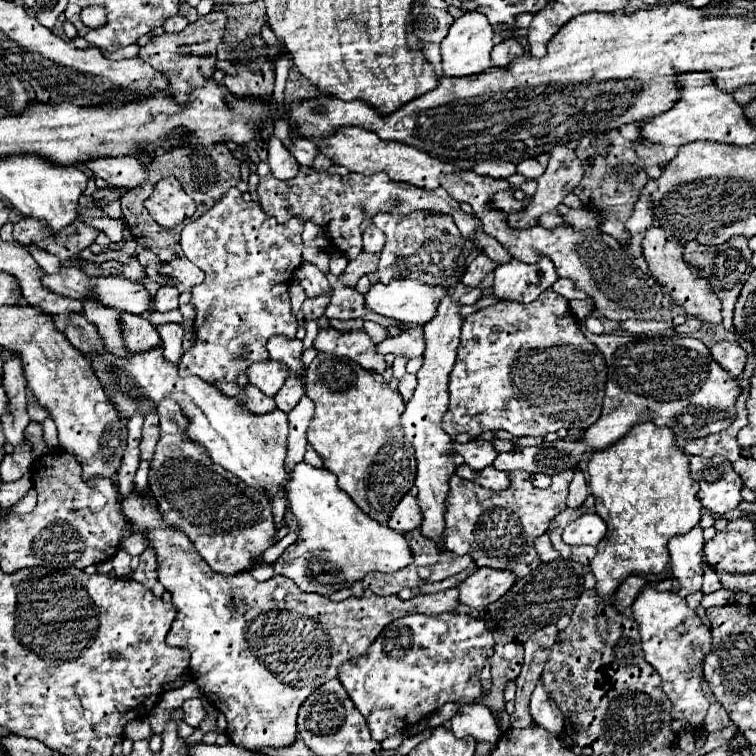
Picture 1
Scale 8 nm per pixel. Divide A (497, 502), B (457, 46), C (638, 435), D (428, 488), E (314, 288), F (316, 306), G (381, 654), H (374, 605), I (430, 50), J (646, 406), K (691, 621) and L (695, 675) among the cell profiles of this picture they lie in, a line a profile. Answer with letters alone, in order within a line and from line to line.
A
B
C
D
E
F
G
H
I
J
K L

